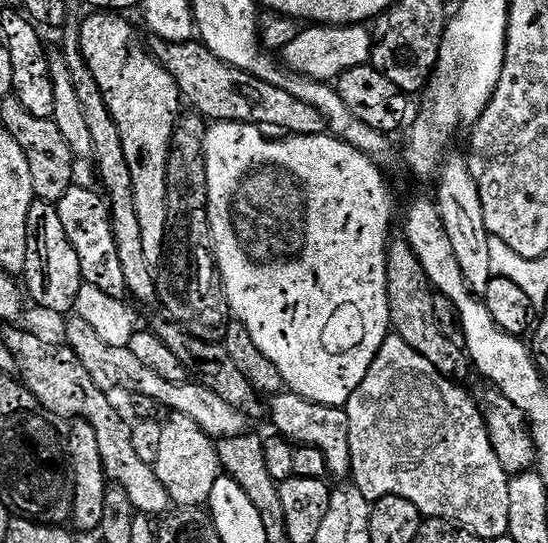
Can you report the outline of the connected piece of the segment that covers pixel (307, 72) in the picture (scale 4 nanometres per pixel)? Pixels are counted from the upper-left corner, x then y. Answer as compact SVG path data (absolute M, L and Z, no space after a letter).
M363 24L317 25L301 28L298 39L282 50L282 61L293 74L310 81L335 82L346 71L362 67L372 60L372 35Z

